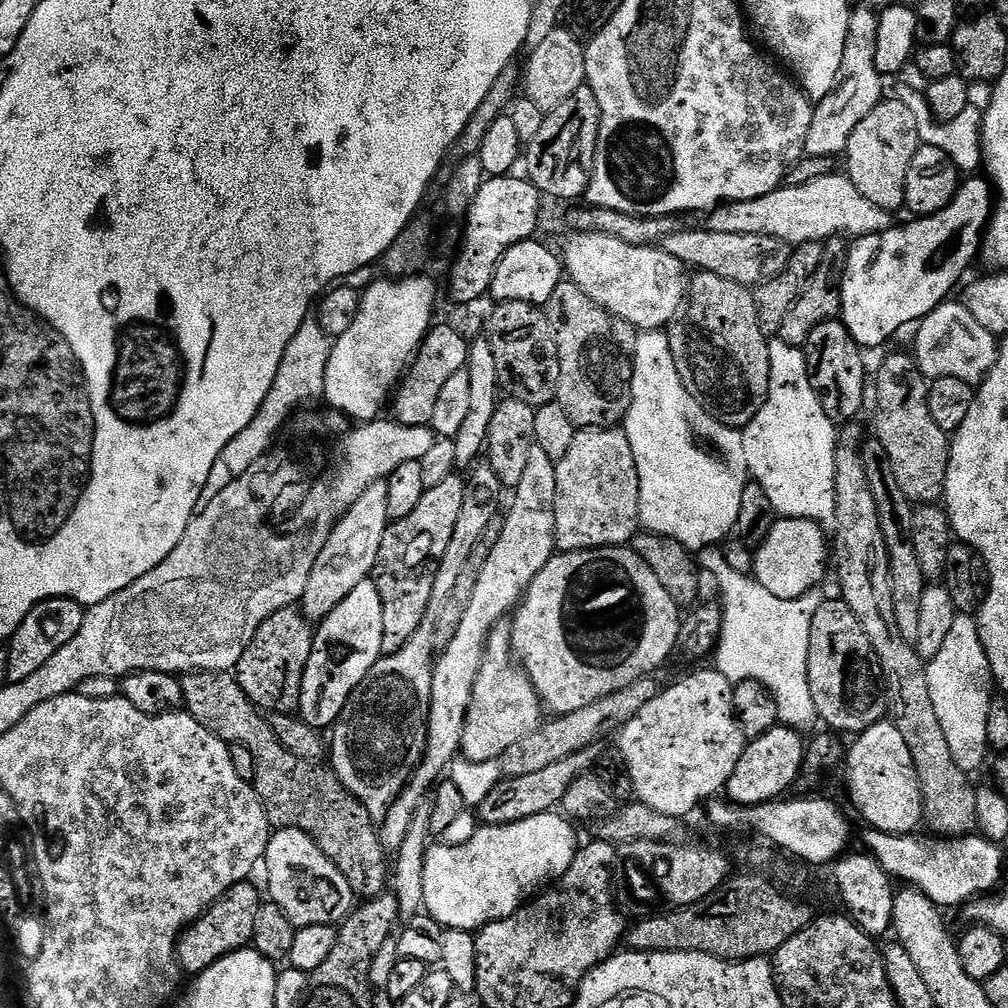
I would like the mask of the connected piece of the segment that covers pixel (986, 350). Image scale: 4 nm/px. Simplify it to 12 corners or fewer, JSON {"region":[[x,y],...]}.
{"region":[[963,303],[919,321],[925,377],[988,377],[998,338]]}

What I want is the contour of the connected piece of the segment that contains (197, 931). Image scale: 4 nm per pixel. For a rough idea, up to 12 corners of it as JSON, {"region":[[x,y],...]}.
{"region":[[235,884],[180,933],[189,977],[249,947],[262,897]]}

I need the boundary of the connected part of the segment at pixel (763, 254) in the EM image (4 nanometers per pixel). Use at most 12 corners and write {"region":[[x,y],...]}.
{"region":[[685,226],[665,238],[685,269],[745,286],[786,271],[793,249],[758,234]]}

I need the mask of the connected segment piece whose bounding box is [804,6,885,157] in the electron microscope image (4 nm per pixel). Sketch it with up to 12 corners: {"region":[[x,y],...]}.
{"region":[[853,7],[836,89],[815,105],[804,150],[847,152],[878,106],[879,15]]}

